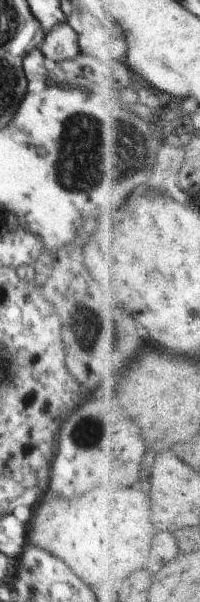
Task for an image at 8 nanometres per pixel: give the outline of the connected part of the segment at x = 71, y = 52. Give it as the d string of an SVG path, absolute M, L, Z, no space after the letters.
M63 22L51 28L40 44L40 51L53 62L75 60L80 53L76 22Z

